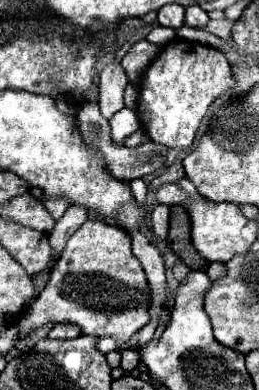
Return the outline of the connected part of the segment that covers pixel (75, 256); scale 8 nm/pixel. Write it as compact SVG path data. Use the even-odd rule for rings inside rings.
M87 220L67 242L61 258L51 270L51 278L31 304L19 334L27 334L47 322L71 322L91 336L113 336L129 342L137 330L149 322L149 286L145 272L131 252L129 234L105 222Z

